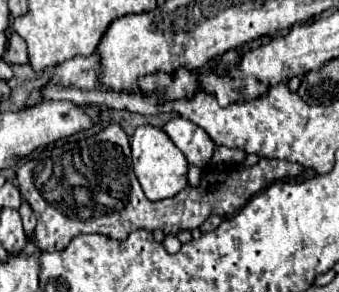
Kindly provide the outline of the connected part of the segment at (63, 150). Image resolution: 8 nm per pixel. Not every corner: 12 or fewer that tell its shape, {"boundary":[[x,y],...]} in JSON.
{"boundary":[[118,123],[26,159],[40,251],[178,233],[302,173],[260,159],[146,199]]}

